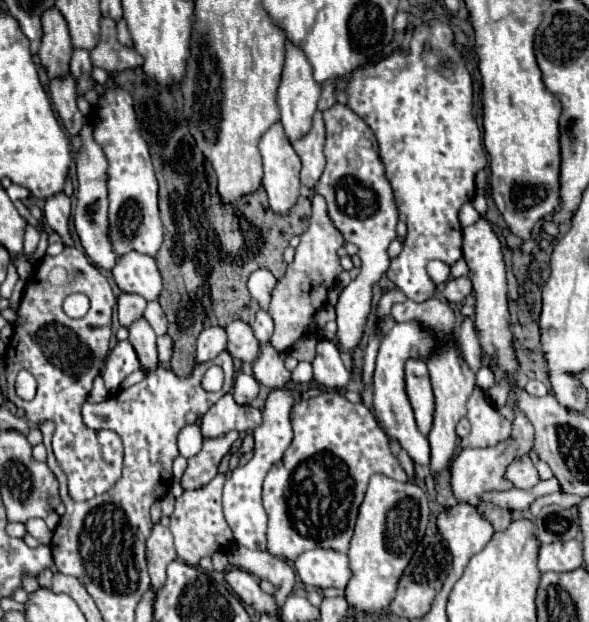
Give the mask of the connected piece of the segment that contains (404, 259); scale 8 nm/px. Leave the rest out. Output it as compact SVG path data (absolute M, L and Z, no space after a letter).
M439 20L417 26L413 30L409 52L403 54L399 50L377 64L355 70L347 86L347 96L347 106L357 116L361 116L377 136L379 154L385 164L387 178L393 186L395 202L399 206L399 220L403 220L409 230L403 242L403 252L391 260L387 276L391 282L395 282L399 290L407 294L409 300L425 302L435 292L435 284L425 270L427 262L441 260L451 266L455 260L461 258L461 224L457 214L459 208L475 194L473 176L487 166L481 132L473 118L471 76L465 68L461 54L453 46L451 28Z

